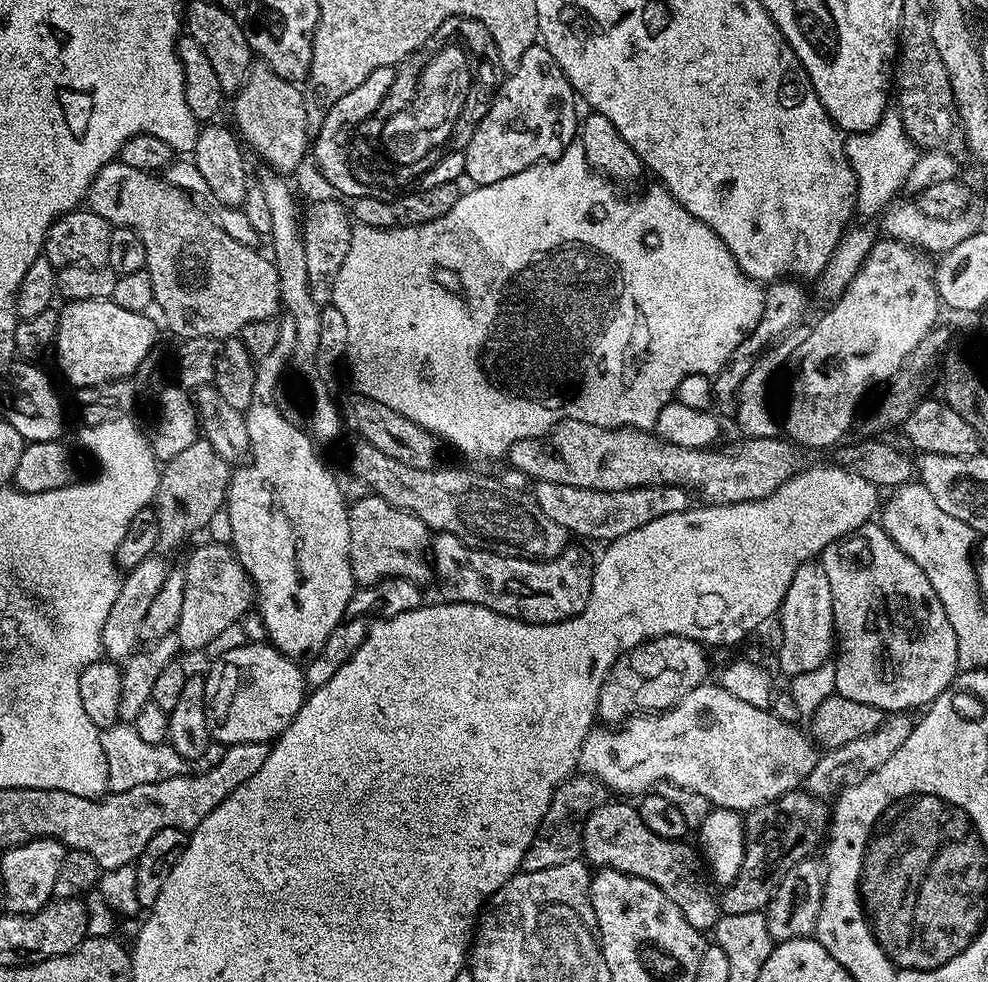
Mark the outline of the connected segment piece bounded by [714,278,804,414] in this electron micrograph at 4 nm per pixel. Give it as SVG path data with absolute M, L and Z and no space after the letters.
M785 278L769 283L764 293L764 309L762 316L755 328L745 336L743 342L735 348L727 364L715 373L716 380L716 400L720 403L720 408L728 414L736 411L736 393L739 392L750 366L754 366L757 356L769 347L777 338L783 337L788 329L797 327L800 314L804 310L804 292L799 288L799 283Z

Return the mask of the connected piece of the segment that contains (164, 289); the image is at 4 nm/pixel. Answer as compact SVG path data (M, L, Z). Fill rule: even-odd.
M119 162L102 166L102 170L98 170L94 182L88 187L86 208L87 211L98 214L107 224L117 228L129 228L134 230L134 234L138 234L138 238L142 238L142 246L146 248L146 271L150 274L150 282L152 283L152 299L155 307L157 309L160 307L160 312L164 315L164 320L168 323L169 330L174 335L180 336L179 338L184 340L189 340L190 338L214 338L223 342L228 337L235 337L242 330L242 326L246 326L250 322L272 320L281 315L280 283L278 282L275 263L267 255L264 255L265 257L259 256L256 253L257 249L253 245L234 242L234 238L230 238L230 234L225 234L224 231L218 230L218 226L214 226L214 222L210 222L210 218L200 209L200 205L192 197L186 195L182 190L170 186L166 180L159 178L157 175L151 172L143 172L142 170L134 170L134 166L126 166Z

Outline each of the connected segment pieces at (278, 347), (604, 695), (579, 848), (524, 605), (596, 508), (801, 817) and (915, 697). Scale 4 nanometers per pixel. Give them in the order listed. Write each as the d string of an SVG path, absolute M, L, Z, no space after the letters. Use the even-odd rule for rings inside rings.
M284 318L279 321L278 324L279 332L277 334L276 338L276 345L270 350L268 354L265 356L259 357L255 361L254 367L255 367L255 378L253 382L253 397L250 399L249 408L244 410L244 421L246 422L246 434L248 435L248 457L246 462L241 463L239 467L235 469L232 473L232 481L228 483L228 499L226 501L226 516L228 512L228 528L230 531L232 531L232 540L230 539L230 547L233 552L236 553L236 556L240 560L240 565L244 567L246 570L246 574L252 579L253 585L254 585L254 600L255 603L258 605L260 604L260 620L262 623L264 623L264 628L266 631L268 631L268 636L266 636L267 643L271 644L273 648L277 648L278 651L280 651L283 656L291 656L293 658L301 658L300 656L307 657L309 654L315 654L320 651L321 648L324 647L324 643L330 639L333 634L337 631L336 628L342 621L345 619L344 611L349 611L350 605L352 603L352 593L354 591L354 581L352 578L352 567L350 566L350 562L348 561L348 510L349 505L346 503L344 504L344 496L342 493L340 493L340 488L338 485L336 485L336 480L334 477L332 477L332 472L330 469L327 468L326 465L323 464L322 461L320 461L320 456L318 453L315 452L312 447L314 447L314 441L309 435L307 431L303 427L301 427L300 424L291 424L290 422L286 422L286 418L282 418L282 412L278 410L278 406L276 405L278 396L276 392L276 379L279 378L280 375L283 374L284 368L286 372L286 365L289 363L290 357L292 355L292 343L294 342L294 326L292 325L292 321Z
M655 636L639 644L627 654L621 654L608 671L608 677L598 698L596 711L608 726L620 726L630 714L657 714L669 710L688 692L705 683L708 676L708 656L705 645L681 636Z
M573 774L562 781L554 790L554 798L542 818L536 831L534 842L530 842L530 850L520 863L521 869L526 872L546 870L550 866L558 866L562 862L581 859L584 850L584 823L586 818L598 806L609 803L610 792L602 781L592 776Z
M437 532L430 540L430 567L435 583L440 583L440 592L450 604L477 604L494 610L515 620L525 620L528 624L553 624L559 620L569 620L578 615L590 598L592 585L593 557L588 557L582 549L569 546L561 556L552 560L523 560L517 556L499 556L496 552L484 552L481 548L466 546L454 534Z
M538 480L535 481L534 488L536 505L542 510L542 514L546 514L546 518L558 522L558 526L565 528L573 537L585 536L588 540L604 540L603 542L622 538L630 534L630 530L638 530L646 526L646 522L654 522L654 518L684 512L690 506L688 489L669 484L655 484L621 492L603 492Z
M806 790L787 792L777 800L766 802L762 806L752 808L743 817L744 821L744 853L742 854L742 868L738 870L738 878L719 893L718 907L723 915L754 914L763 912L767 908L778 882L782 882L784 875L798 862L811 857L816 847L821 847L822 841L827 837L830 823L830 812L825 801L816 799Z
M869 522L859 525L851 534L841 535L830 546L826 546L822 553L822 563L826 570L826 578L830 578L830 594L832 595L832 626L834 640L838 645L838 651L834 656L836 666L836 691L835 695L842 698L850 698L854 702L866 702L866 706L878 706L885 714L904 714L908 708L920 708L937 700L945 692L958 675L960 663L958 662L958 642L954 634L954 626L950 626L950 618L946 618L946 610L942 602L934 594L932 583L923 570L902 551L893 540L884 533L879 523Z

